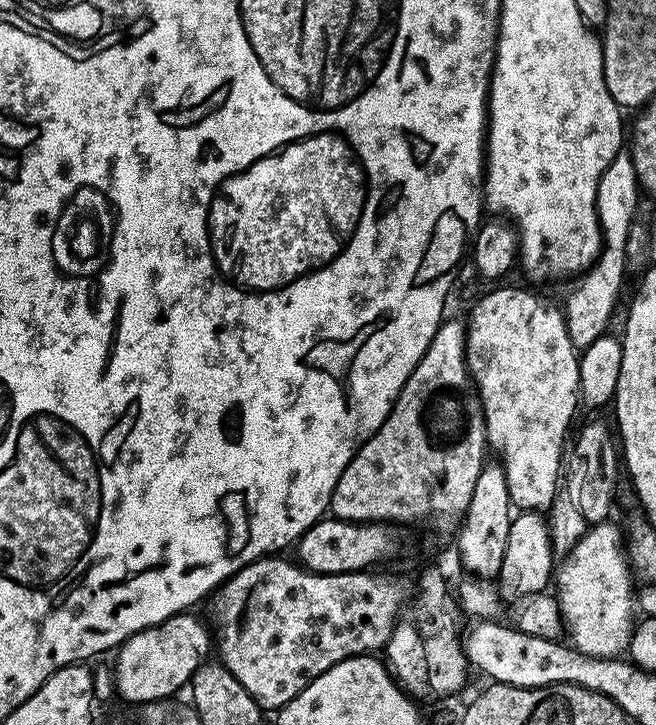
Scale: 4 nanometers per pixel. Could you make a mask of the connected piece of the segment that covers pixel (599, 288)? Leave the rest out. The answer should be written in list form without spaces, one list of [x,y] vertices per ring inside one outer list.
[[[621,150],[599,180],[596,195],[596,213],[599,214],[601,231],[601,254],[591,267],[575,279],[564,305],[567,334],[577,351],[583,351],[594,340],[607,333],[616,308],[620,286],[626,277],[626,248],[629,230],[635,221],[640,187],[629,151]]]

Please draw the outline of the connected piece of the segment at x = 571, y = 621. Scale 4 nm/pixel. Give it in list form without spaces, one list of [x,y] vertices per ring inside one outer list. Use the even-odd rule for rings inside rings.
[[[612,522],[591,525],[574,550],[559,561],[554,576],[562,628],[573,648],[587,656],[605,658],[619,657],[627,649],[634,627],[632,580],[634,573],[622,540],[620,544],[619,530]]]

